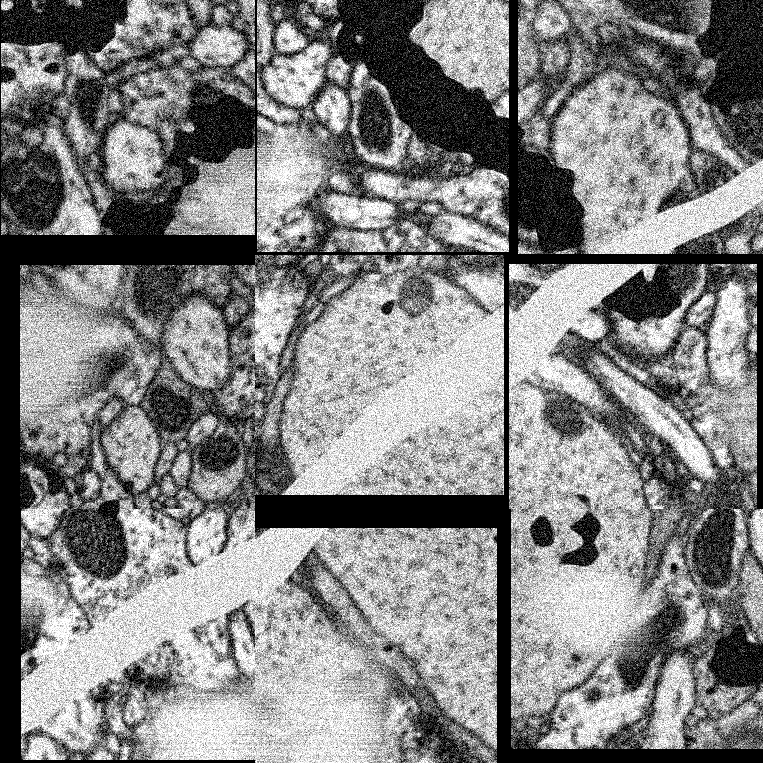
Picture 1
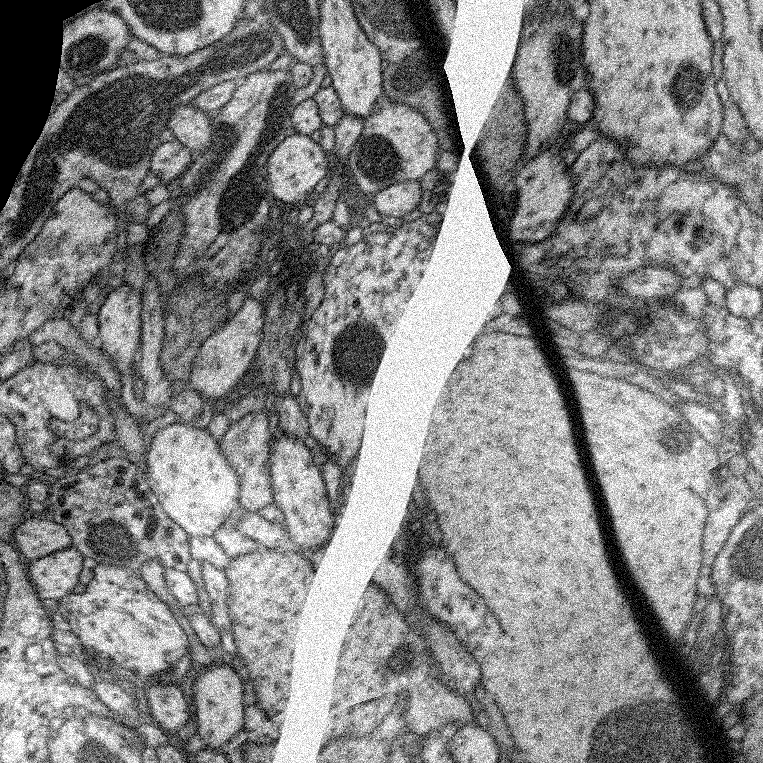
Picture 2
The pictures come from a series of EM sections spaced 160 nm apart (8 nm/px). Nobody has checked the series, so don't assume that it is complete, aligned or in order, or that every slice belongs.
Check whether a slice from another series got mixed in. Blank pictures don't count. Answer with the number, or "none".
none

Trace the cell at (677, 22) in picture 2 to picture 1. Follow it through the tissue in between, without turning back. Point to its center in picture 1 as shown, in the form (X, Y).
(625, 161)

